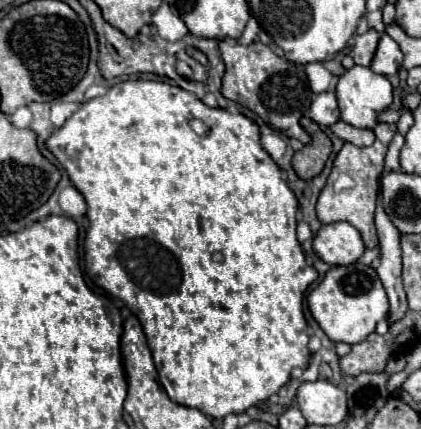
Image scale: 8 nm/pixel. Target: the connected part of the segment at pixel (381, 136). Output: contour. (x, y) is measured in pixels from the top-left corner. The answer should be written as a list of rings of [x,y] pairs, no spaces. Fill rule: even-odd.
[[[377,123],[377,127],[373,131],[375,131],[377,139],[371,147],[357,147],[357,145],[351,145],[351,143],[343,145],[343,149],[335,157],[333,171],[327,179],[327,185],[323,187],[323,191],[319,195],[319,201],[317,201],[317,217],[319,217],[321,223],[337,223],[337,221],[351,223],[361,233],[365,247],[375,247],[377,245],[377,229],[375,229],[375,207],[377,207],[377,191],[379,191],[377,189],[377,179],[383,173],[385,153],[387,153],[387,147],[389,147],[395,131],[397,131],[397,125],[395,123]],[[341,173],[351,175],[353,181],[355,181],[355,187],[347,189],[347,191],[341,191],[341,193],[335,193],[333,183]]]

